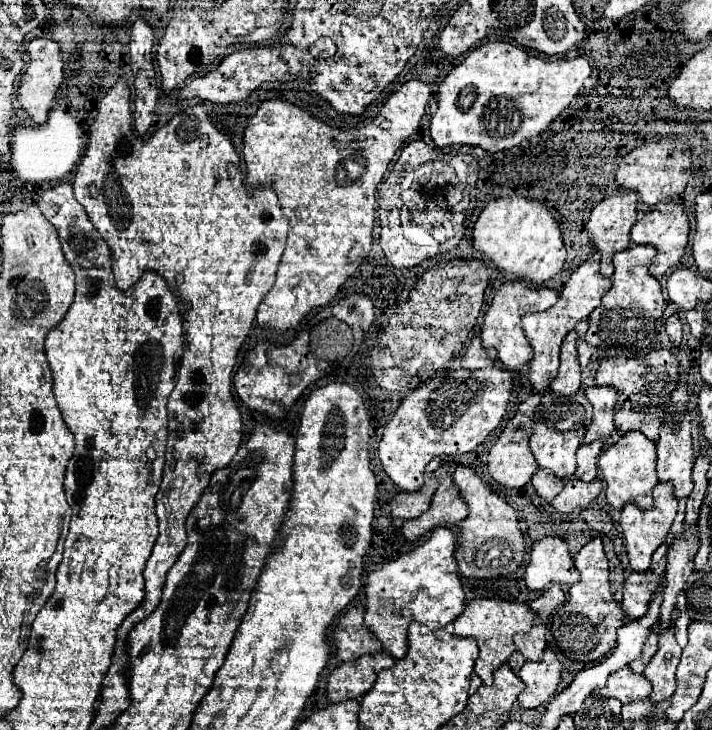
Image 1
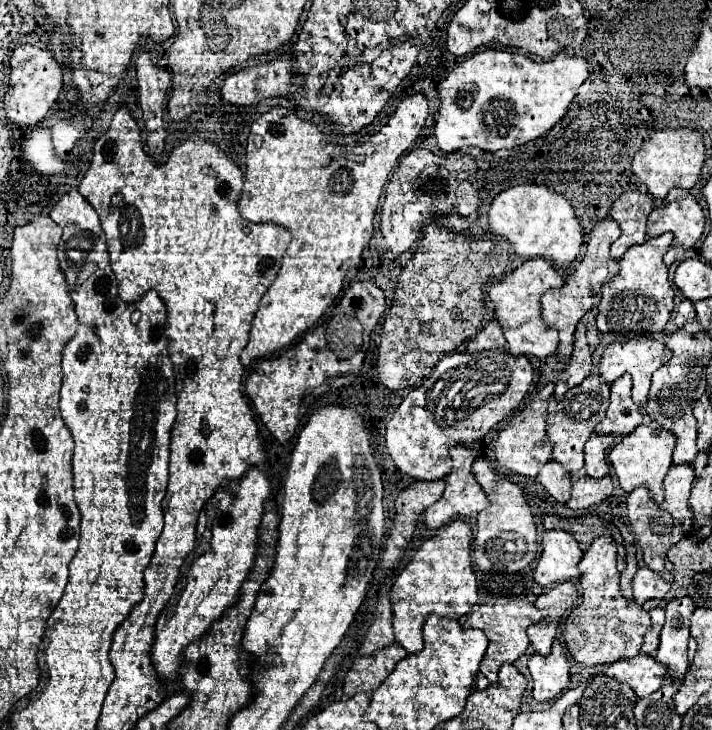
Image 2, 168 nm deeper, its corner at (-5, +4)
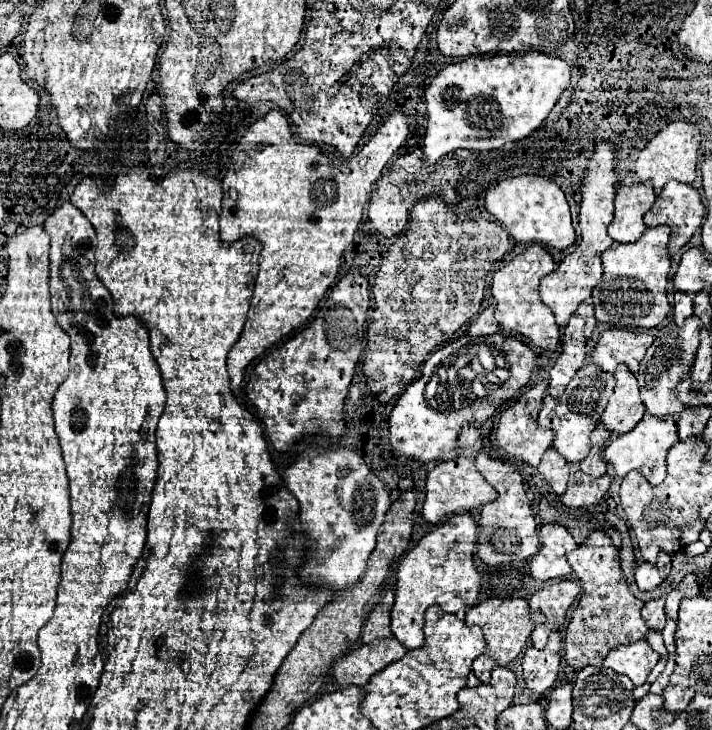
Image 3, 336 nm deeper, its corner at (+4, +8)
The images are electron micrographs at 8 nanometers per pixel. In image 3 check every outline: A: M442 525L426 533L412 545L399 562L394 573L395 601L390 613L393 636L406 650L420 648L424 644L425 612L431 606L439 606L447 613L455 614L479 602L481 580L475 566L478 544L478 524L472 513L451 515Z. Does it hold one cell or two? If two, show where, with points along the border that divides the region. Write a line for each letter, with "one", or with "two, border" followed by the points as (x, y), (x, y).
A: one

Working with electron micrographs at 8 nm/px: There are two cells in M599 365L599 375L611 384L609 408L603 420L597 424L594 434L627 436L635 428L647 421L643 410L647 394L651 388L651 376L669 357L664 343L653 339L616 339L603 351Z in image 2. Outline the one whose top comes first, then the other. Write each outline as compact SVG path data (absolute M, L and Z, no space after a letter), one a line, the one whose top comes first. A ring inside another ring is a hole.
M644 337L642 339L616 339L607 345L602 355L601 361L598 362L600 377L606 383L613 384L618 377L622 377L624 374L630 375L633 383L633 402L643 411L647 403L647 394L651 388L651 376L653 376L654 371L659 369L660 365L663 365L663 362L669 357L664 343Z
M628 374L611 384L609 408L594 434L627 436L647 421L647 416L632 399L632 378Z

